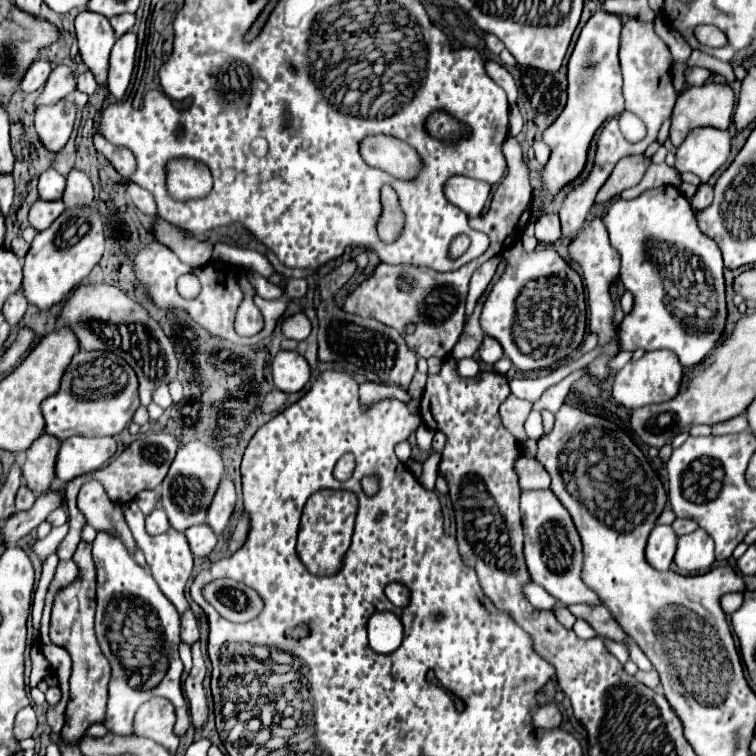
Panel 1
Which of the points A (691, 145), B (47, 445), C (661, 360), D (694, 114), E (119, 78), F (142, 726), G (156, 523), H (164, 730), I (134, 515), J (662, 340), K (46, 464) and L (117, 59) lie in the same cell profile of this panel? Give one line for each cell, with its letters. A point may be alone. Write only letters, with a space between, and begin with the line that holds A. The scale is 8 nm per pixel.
A
B K
C
D
E L
F H
G
I
J

